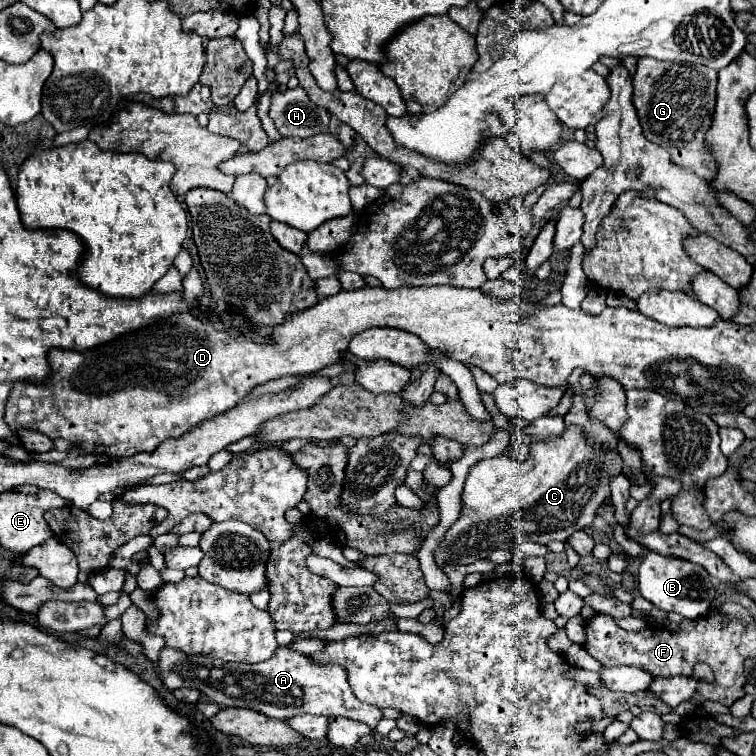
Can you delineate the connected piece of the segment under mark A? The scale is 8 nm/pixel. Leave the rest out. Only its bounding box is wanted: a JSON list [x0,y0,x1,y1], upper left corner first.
[159,647,383,729]

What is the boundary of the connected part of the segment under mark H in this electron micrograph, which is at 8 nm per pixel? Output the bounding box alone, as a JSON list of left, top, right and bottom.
[269,87,331,137]

